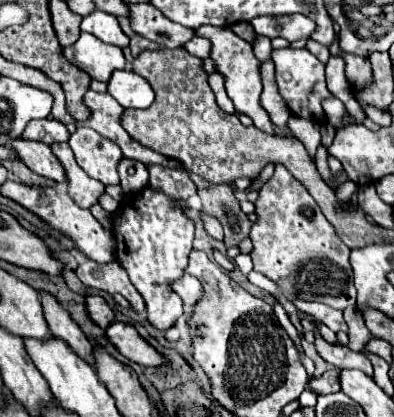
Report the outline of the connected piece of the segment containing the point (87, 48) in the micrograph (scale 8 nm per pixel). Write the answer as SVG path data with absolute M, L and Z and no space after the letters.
M81 33L79 39L63 49L67 61L89 73L93 79L107 83L111 73L125 67L123 51L115 45L107 45L91 33Z

